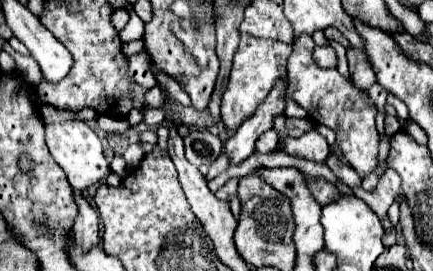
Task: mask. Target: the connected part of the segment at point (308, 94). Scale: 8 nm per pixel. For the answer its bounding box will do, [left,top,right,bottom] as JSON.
[288,35,378,179]

